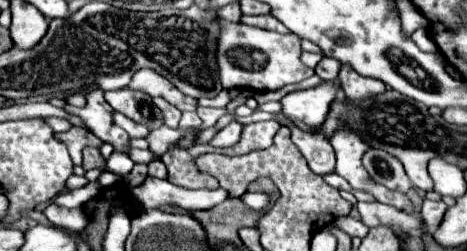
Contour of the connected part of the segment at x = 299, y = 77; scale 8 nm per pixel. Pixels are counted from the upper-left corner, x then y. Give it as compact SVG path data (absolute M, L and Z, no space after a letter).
M220 20L224 30L220 32L218 42L218 66L220 66L220 80L226 90L230 88L246 88L254 92L266 90L280 90L286 84L298 84L314 74L312 68L302 64L300 54L300 38L296 34L276 34L270 30L224 22Z

